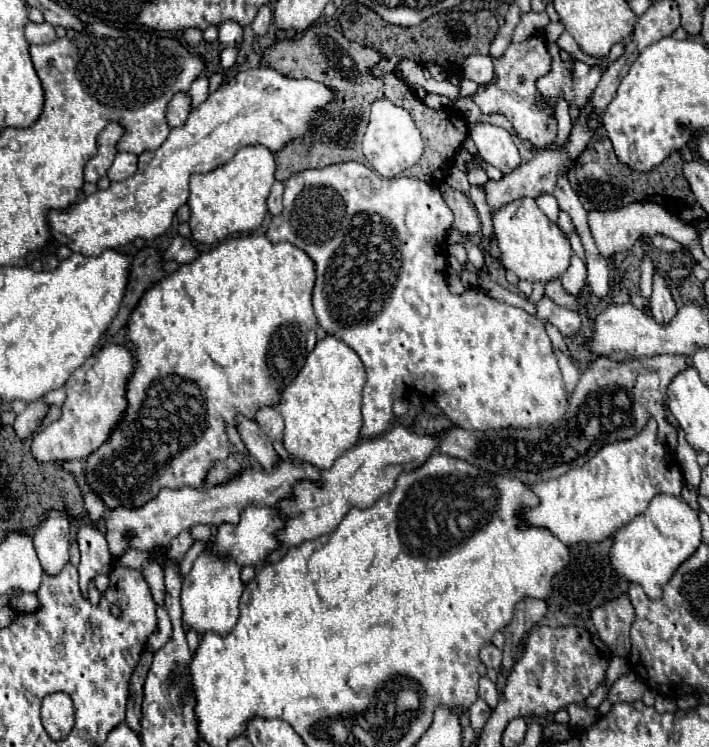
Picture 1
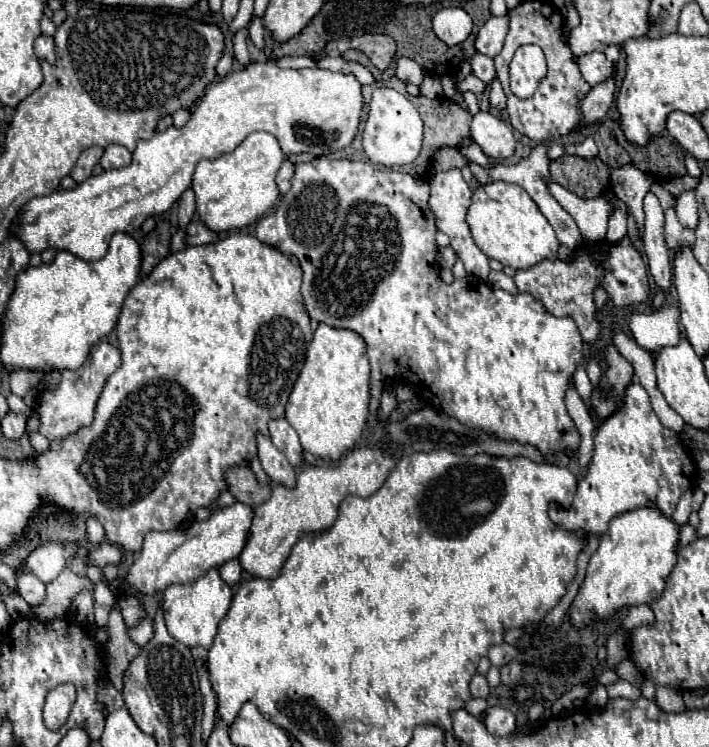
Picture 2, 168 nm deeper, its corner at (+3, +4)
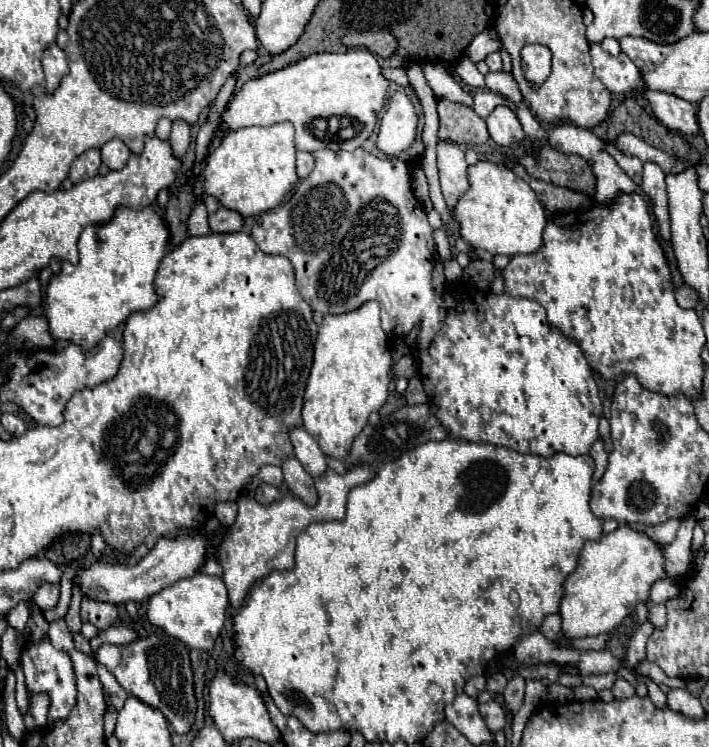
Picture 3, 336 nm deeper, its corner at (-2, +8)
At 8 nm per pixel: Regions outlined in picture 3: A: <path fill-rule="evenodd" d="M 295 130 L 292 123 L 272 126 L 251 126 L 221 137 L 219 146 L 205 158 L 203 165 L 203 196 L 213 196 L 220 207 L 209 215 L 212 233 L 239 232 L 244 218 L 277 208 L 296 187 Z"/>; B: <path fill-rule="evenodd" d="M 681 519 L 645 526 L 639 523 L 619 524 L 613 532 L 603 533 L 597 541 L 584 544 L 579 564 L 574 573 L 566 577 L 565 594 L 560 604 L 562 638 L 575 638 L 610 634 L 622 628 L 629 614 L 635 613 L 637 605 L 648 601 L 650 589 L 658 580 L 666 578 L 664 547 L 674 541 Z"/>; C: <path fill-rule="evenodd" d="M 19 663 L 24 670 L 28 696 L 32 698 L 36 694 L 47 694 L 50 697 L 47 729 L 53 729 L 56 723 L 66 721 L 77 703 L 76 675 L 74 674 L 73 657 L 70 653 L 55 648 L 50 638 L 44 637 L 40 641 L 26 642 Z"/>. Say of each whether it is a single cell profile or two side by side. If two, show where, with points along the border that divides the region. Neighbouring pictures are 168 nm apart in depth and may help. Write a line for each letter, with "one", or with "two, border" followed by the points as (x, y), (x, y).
A: two, border (220, 207), (227, 207), (236, 211), (243, 219)
B: two, border (630, 526), (645, 532), (662, 547)
C: one

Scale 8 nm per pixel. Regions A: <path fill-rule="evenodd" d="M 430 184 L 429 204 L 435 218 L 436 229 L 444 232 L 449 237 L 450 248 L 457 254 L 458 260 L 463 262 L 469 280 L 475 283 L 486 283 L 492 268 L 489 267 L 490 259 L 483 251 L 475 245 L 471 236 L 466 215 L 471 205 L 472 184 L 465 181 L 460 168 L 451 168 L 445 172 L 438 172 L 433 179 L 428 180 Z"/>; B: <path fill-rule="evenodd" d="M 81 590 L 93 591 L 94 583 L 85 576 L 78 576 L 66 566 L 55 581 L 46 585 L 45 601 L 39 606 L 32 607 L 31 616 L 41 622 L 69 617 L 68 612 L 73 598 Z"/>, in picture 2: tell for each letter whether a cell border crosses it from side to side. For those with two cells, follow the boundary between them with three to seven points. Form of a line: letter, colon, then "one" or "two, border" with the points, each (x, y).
A: one
B: one

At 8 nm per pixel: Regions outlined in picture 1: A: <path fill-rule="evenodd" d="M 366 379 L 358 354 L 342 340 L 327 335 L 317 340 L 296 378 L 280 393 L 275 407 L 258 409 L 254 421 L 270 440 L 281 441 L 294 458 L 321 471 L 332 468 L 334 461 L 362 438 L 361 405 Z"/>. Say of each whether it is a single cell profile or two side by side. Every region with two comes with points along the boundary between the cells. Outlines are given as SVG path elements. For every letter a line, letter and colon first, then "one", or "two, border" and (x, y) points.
A: two, border (275, 407), (274, 409), (281, 416), (284, 424), (281, 440)

